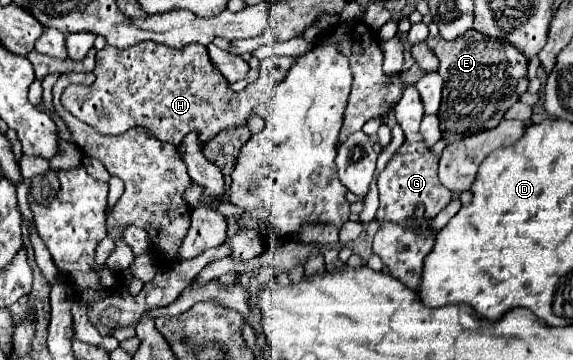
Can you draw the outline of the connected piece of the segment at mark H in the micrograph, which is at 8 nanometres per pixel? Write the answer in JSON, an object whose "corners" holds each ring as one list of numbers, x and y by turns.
{"corners":[[148,41,124,50,106,45,96,53,94,85,70,85,62,95,62,105,74,117,104,135,120,135,130,127,142,127,158,141,180,147,184,137,196,131,198,143,206,145,220,131,246,125,254,107,272,97,276,85,286,77,292,61,294,59,290,57,264,59,258,79,242,93,234,93,230,85,214,73,206,47,199,43,190,43,180,49]]}

